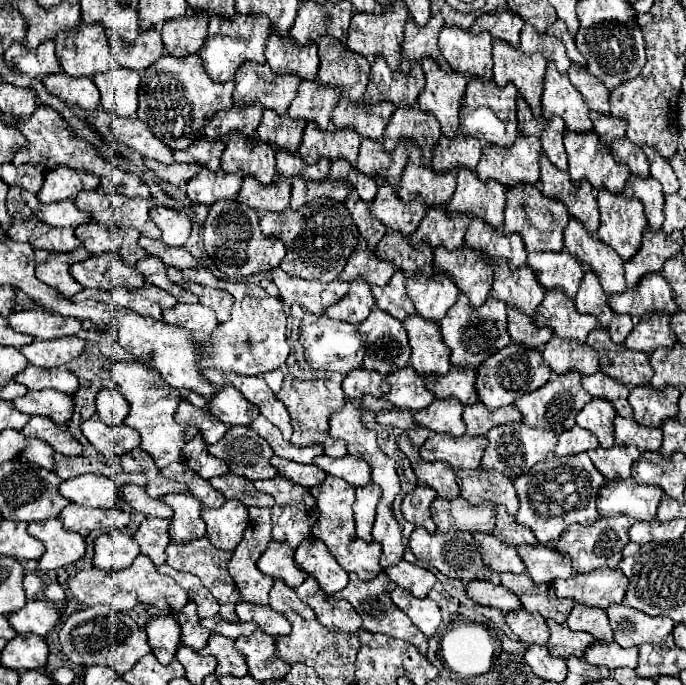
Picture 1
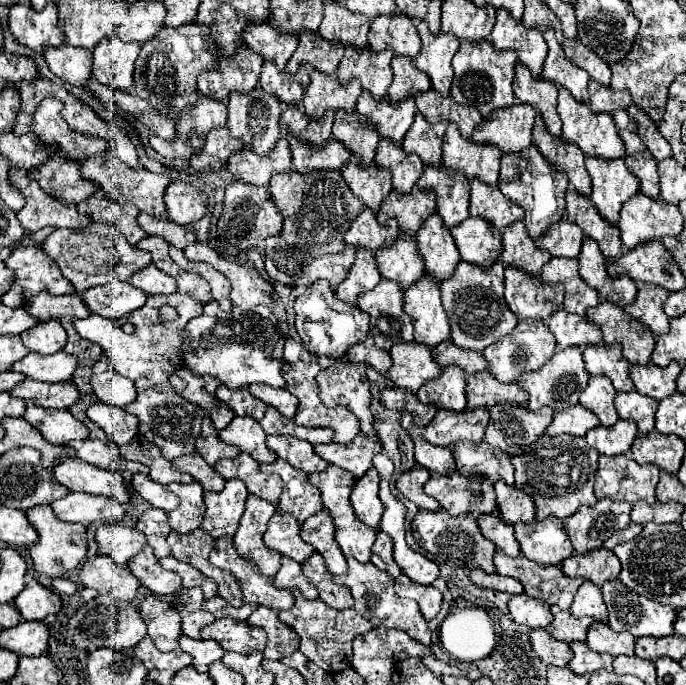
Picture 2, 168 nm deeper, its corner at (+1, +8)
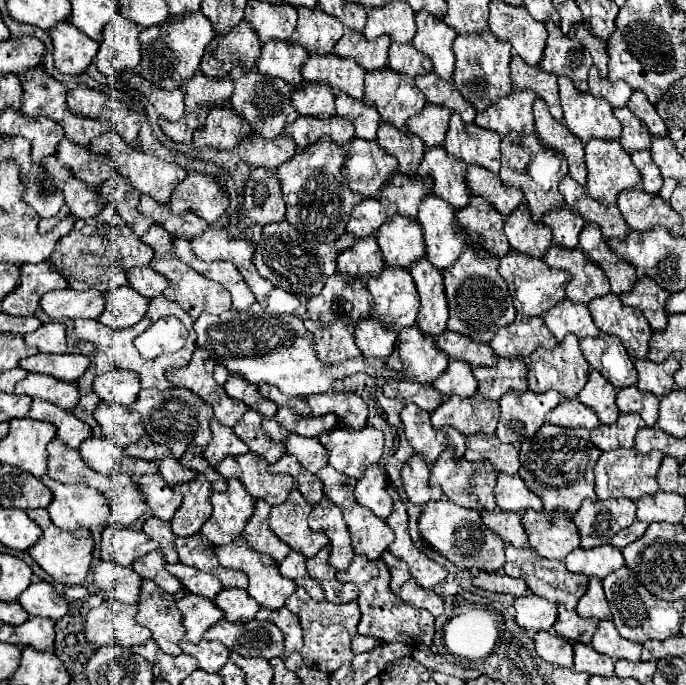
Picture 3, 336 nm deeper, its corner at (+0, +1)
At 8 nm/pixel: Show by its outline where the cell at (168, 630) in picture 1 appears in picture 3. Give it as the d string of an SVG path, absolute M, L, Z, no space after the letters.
M142 582L136 622L152 630L152 638L166 654L178 656L182 652L178 646L178 642L184 638L182 614L176 608L176 602L166 598L154 582Z

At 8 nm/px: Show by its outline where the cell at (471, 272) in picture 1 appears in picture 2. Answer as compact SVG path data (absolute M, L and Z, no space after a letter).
M467 217L463 223L451 227L451 235L461 253L461 259L479 267L491 265L503 247L499 227L491 227L487 219Z

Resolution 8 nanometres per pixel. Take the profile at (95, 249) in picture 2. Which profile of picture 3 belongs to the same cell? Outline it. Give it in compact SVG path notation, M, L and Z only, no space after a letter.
M104 206L94 218L74 222L74 228L58 240L50 262L68 280L72 290L96 290L104 294L128 284L126 272L134 266L148 266L152 256L152 248L144 246L144 242L128 230L126 222L116 214L116 208Z

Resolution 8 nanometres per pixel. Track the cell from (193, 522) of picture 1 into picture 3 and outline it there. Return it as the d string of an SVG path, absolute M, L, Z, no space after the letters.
M198 474L192 482L184 486L174 486L174 490L182 494L182 504L170 520L172 532L176 536L192 536L212 514L212 506L208 502L212 494L210 482L202 474Z

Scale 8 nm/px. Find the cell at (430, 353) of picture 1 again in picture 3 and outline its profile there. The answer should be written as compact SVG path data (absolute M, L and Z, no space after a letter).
M426 258L418 262L416 268L410 270L418 296L420 296L420 314L418 314L418 328L422 334L438 336L446 330L448 320L448 304L444 294L442 272L438 272Z

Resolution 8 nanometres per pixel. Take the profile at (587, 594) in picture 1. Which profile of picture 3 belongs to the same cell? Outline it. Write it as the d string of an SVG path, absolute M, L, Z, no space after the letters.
M598 546L592 550L574 550L564 560L566 568L574 574L584 574L588 578L606 578L606 574L616 572L624 566L624 556L614 546Z

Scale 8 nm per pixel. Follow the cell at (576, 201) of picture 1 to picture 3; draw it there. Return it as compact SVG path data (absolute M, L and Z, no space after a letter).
M540 98L536 100L534 106L534 124L536 124L536 136L542 140L542 144L566 156L570 178L574 178L580 186L586 186L584 144L562 122L550 118L548 106Z

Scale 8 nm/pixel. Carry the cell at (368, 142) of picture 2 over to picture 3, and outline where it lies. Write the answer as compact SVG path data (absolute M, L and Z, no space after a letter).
M346 94L336 96L336 114L340 118L348 118L354 128L356 136L364 140L376 140L376 132L380 126L380 114L372 106L364 106L362 100L352 100Z

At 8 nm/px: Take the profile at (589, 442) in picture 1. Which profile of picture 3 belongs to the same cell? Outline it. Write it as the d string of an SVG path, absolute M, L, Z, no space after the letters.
M576 398L562 400L544 420L546 424L552 426L562 426L562 428L586 428L594 430L600 422L592 410L582 406Z

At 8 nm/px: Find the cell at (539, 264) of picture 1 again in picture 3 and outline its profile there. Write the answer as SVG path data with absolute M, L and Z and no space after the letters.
M562 206L560 210L548 214L548 218L544 218L544 224L552 230L554 244L574 250L578 246L578 236L586 222L582 218L576 218L576 214L568 210L568 206Z

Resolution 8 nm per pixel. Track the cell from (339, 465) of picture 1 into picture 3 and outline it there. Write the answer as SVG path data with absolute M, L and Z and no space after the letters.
M370 426L360 432L336 428L332 434L322 434L320 444L328 450L328 464L356 480L364 476L366 468L378 464L384 454L384 434Z

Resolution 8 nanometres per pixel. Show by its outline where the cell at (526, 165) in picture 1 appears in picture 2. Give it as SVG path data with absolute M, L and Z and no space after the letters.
M515 103L513 107L503 107L503 111L495 111L495 115L491 115L489 121L485 119L479 125L479 131L475 131L475 135L471 135L471 139L475 143L493 143L503 153L519 153L519 151L531 147L531 143L533 143L533 137L531 137L533 121L535 121L535 109L527 103Z

